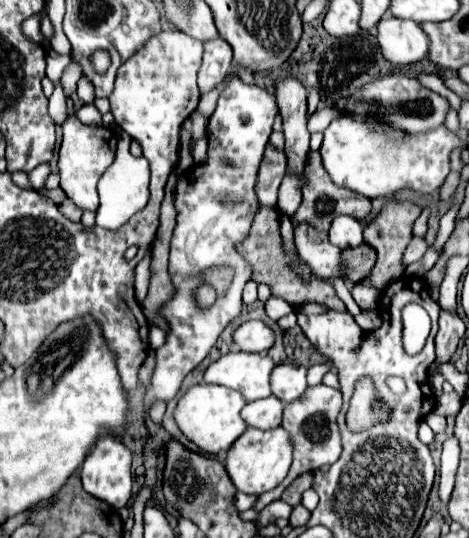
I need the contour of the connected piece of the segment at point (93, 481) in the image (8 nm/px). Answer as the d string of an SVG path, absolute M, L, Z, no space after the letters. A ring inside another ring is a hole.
M106 435L104 439L100 439L96 443L94 451L86 457L80 468L80 477L82 485L84 485L84 491L88 491L96 499L104 499L114 509L120 509L130 499L134 478L130 469L132 469L132 453L130 453L130 449L120 439L112 439L112 435Z

